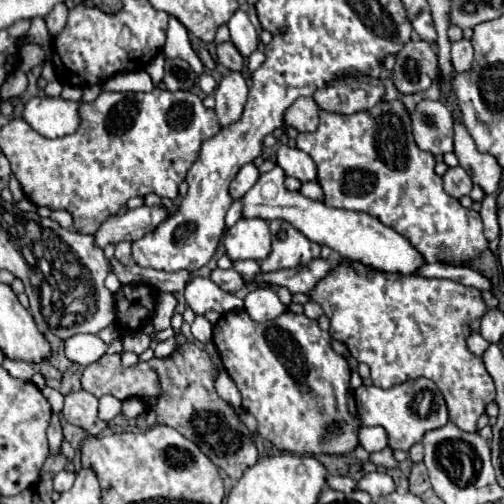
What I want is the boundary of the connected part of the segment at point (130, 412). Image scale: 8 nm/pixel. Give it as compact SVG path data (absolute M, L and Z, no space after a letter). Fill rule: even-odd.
M132 397L122 403L122 415L126 419L136 419L140 413L144 413L144 409L146 409L146 405L138 397Z

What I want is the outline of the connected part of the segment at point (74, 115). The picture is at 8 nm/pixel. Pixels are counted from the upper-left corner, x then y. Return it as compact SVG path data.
M32 97L24 105L24 119L44 137L64 137L80 127L80 103L62 97Z

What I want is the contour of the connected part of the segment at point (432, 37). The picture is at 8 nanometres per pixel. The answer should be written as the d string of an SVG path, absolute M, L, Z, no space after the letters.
M422 11L418 13L414 19L412 19L412 27L414 31L420 35L420 39L424 41L436 41L436 29L434 29L434 23L432 23L432 15L428 11Z

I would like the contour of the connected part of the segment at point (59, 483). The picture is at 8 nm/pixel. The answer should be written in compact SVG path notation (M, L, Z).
M64 469L64 471L56 473L56 475L54 475L54 491L62 493L62 491L70 489L72 483L74 483L74 479L76 479L76 473L74 473L74 471L66 471L66 469Z

